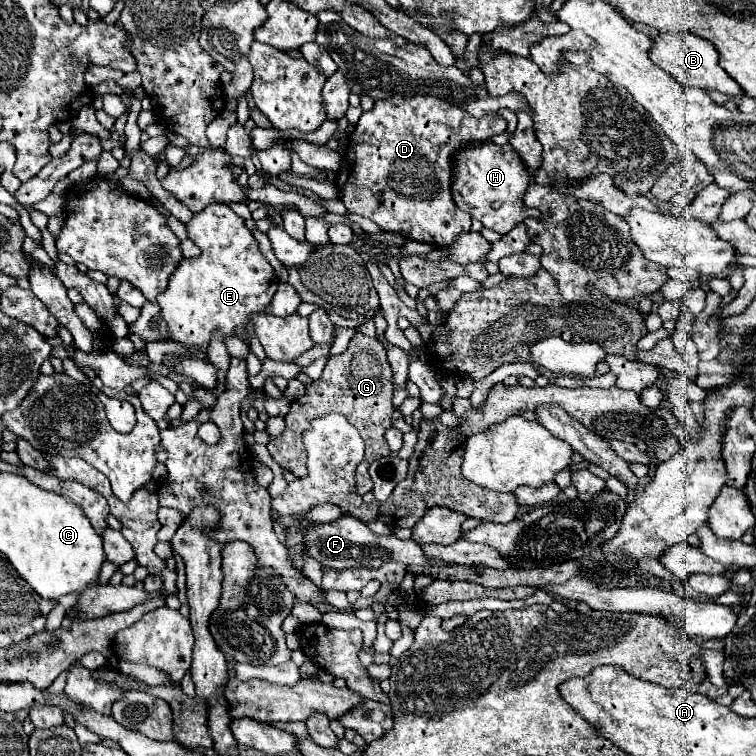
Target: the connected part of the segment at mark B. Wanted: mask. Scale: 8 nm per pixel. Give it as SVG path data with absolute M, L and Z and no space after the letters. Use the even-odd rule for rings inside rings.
M661 32L655 38L655 44L653 44L649 56L659 68L663 68L667 74L671 74L683 86L693 86L693 88L701 88L701 90L717 90L717 92L727 94L729 98L743 94L741 86L719 66L719 54L717 54L715 46L711 46L707 40L703 40L695 34L671 36L671 34Z

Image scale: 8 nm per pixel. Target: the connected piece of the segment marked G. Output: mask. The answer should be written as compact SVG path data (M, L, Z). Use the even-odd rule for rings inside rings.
M355 332L347 352L329 358L321 380L311 382L307 386L307 392L295 402L291 402L289 414L285 416L287 428L281 436L273 438L267 444L269 454L281 468L289 470L298 478L304 478L308 473L307 454L301 442L301 434L305 432L305 428L311 424L313 418L325 416L329 412L341 412L343 416L347 416L347 420L359 430L361 438L365 440L365 458L355 470L355 492L363 496L373 490L373 482L367 472L371 462L375 462L381 456L389 456L391 452L383 438L385 430L391 428L391 416L395 410L391 402L391 394L393 394L393 372L383 344L375 338L367 338L365 334Z

